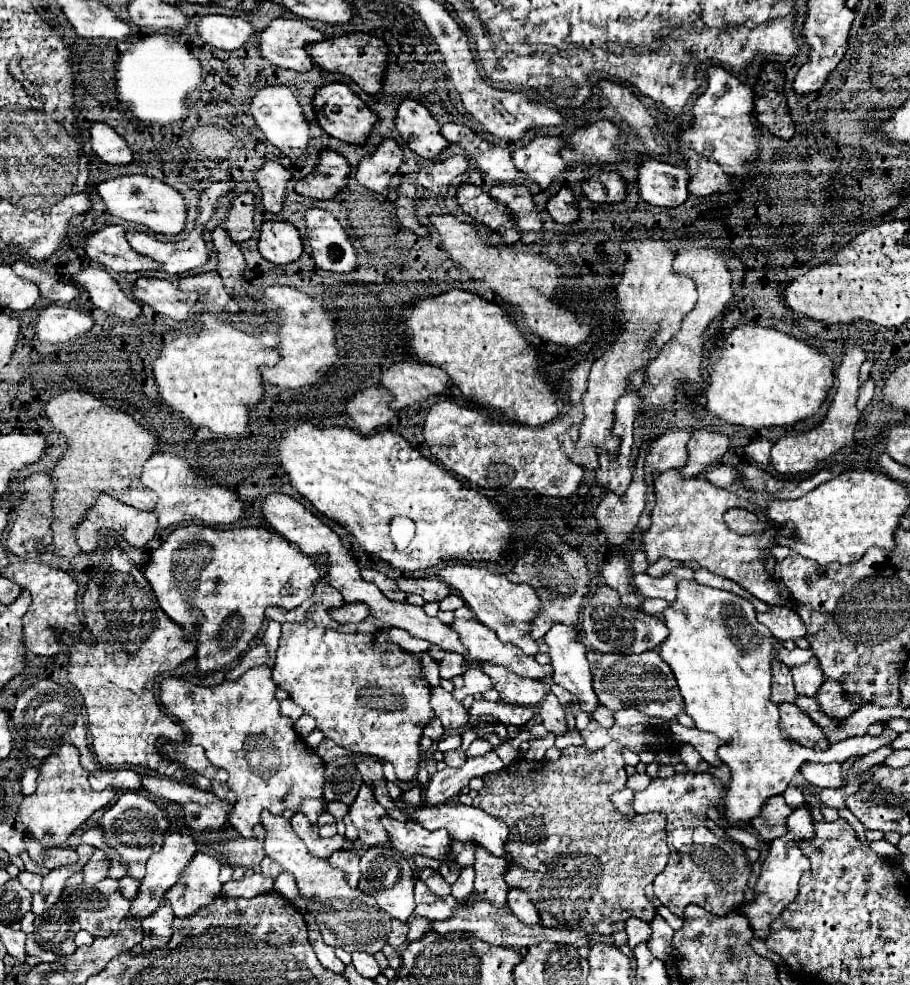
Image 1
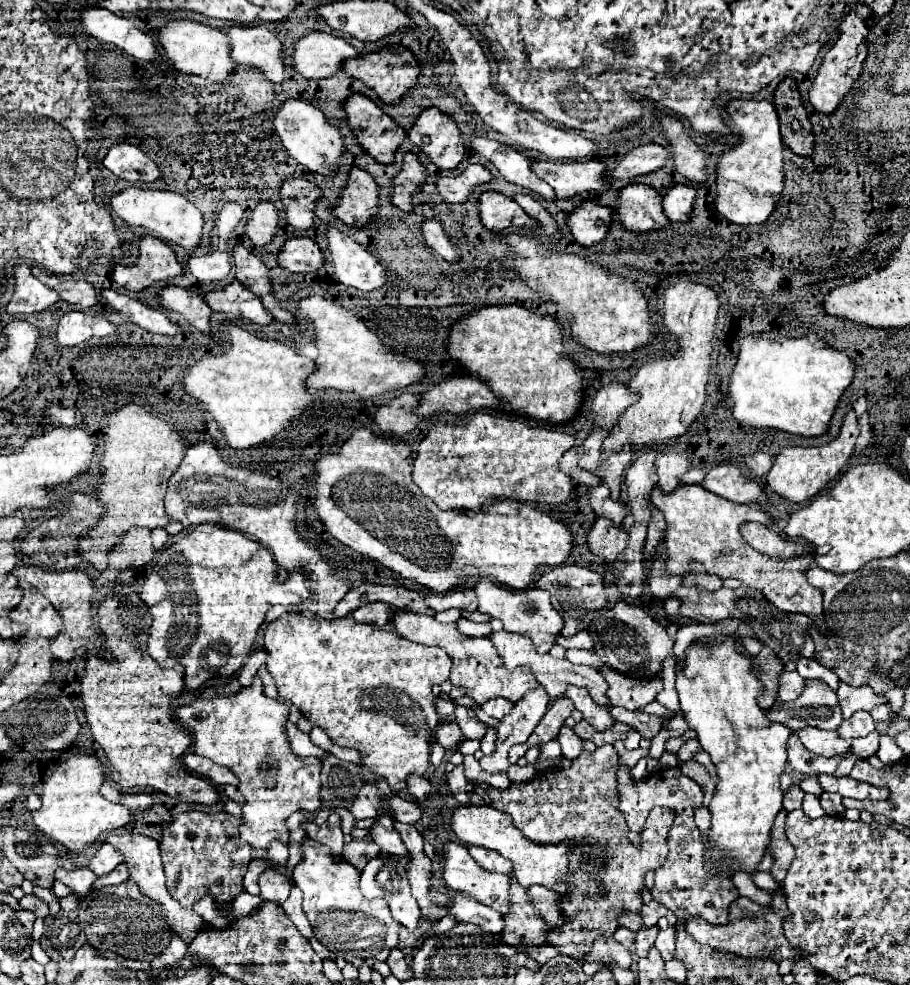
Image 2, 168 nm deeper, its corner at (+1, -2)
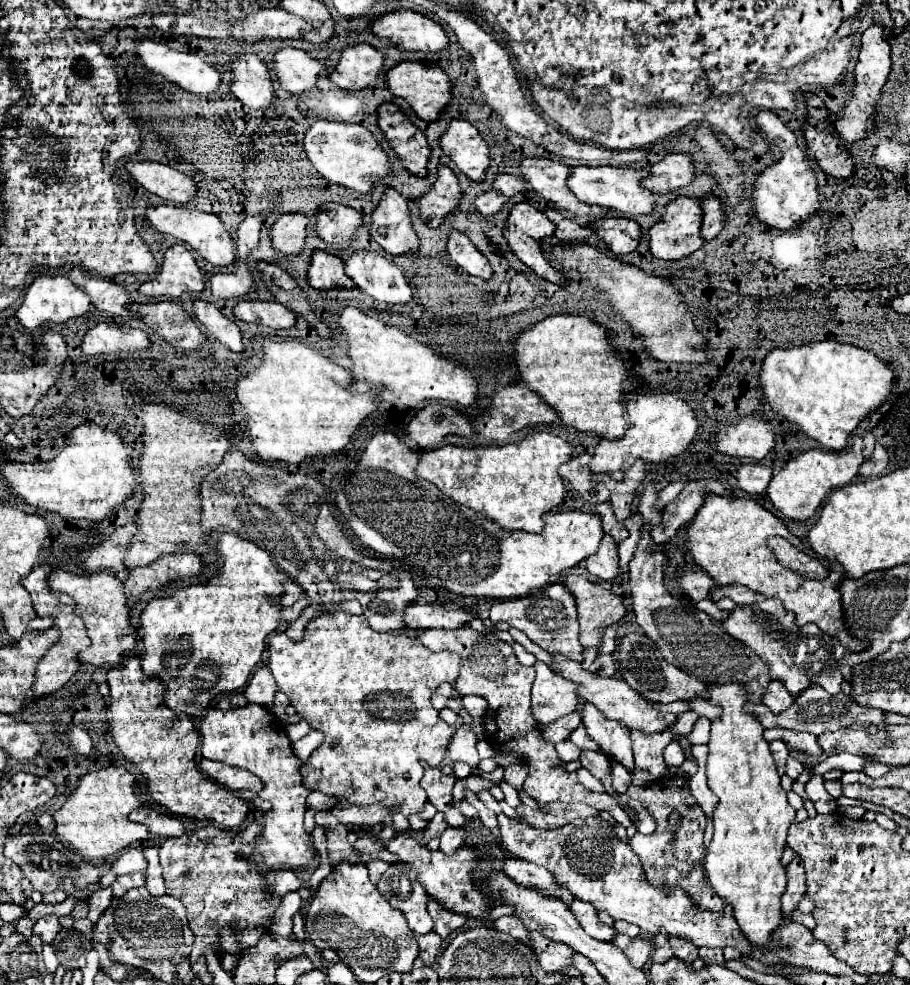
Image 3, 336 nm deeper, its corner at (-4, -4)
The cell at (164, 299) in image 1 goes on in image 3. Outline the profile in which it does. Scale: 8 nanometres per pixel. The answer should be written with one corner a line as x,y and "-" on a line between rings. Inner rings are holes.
195,301
193,309
195,309
195,315
197,315
199,323
205,327
205,331
209,335
215,335
215,339
219,343
223,343
225,347
229,347
235,353
243,351
241,331
239,331
239,327
237,327
235,321
227,319
213,303

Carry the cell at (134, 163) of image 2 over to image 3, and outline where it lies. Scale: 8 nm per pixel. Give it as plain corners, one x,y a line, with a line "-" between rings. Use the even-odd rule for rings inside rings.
155,161
127,163
127,171
147,191
175,205
187,205
197,195
197,185
187,175
175,171
169,165
161,165

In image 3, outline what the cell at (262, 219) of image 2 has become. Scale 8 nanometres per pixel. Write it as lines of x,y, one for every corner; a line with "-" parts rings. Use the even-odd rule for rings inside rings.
301,213
281,215
271,229
273,247
285,255
297,255
303,249
307,237
307,223
309,219

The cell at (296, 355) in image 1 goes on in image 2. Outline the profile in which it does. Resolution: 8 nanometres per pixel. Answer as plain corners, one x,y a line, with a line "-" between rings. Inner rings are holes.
318,295
300,299
298,309
314,325
312,345
320,349
316,369
312,375
308,375
306,381
312,393
320,389
340,389
354,391
368,399
392,389
406,387
410,383
418,383
426,377
418,361
404,353
394,353
390,347
384,347
360,315
354,315
352,311
346,311
344,307
338,307

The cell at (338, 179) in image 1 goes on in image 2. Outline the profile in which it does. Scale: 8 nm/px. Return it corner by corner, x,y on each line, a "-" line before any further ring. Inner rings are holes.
352,165
348,173
348,185
342,187
340,197
330,209
334,217
350,227
360,227
376,215
378,207
378,185
372,175

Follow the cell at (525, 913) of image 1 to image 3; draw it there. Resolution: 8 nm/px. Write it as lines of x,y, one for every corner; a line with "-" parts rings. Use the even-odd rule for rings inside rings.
575,899
569,909
577,917
577,921
585,929
585,933
589,933
591,937
601,939
601,941
613,941
617,937
617,931
613,927
609,927
609,925
605,925
605,923
599,921
597,911
591,907
591,903
585,903
581,899

